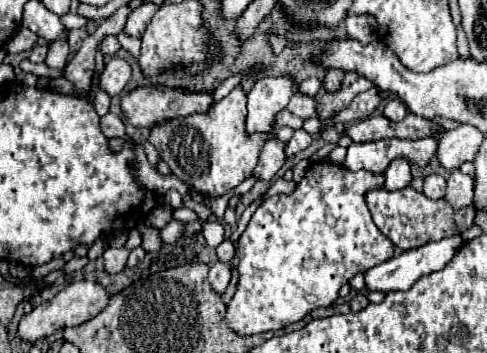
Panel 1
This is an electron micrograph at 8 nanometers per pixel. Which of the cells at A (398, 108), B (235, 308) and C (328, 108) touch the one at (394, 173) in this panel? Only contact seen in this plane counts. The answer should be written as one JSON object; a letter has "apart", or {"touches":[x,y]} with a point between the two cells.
{"A":"apart","B":{"touches":[384,179]},"C":"apart"}

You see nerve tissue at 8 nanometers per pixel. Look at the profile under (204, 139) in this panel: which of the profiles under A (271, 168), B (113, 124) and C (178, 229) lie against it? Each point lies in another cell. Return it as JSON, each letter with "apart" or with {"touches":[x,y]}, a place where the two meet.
{"A":{"touches":[260,153]},"B":"apart","C":"apart"}

